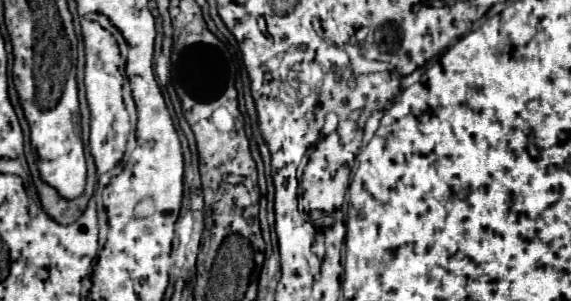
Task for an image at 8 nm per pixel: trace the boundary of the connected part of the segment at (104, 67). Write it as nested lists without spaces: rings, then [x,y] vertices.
[[[80,19],[82,23],[82,35],[84,35],[84,47],[86,47],[86,99],[90,105],[90,153],[94,157],[98,175],[106,173],[114,165],[120,163],[126,150],[126,143],[131,124],[129,115],[124,109],[122,88],[124,76],[120,72],[118,64],[124,60],[120,55],[116,39],[110,37],[106,29],[102,29],[98,23]]]

